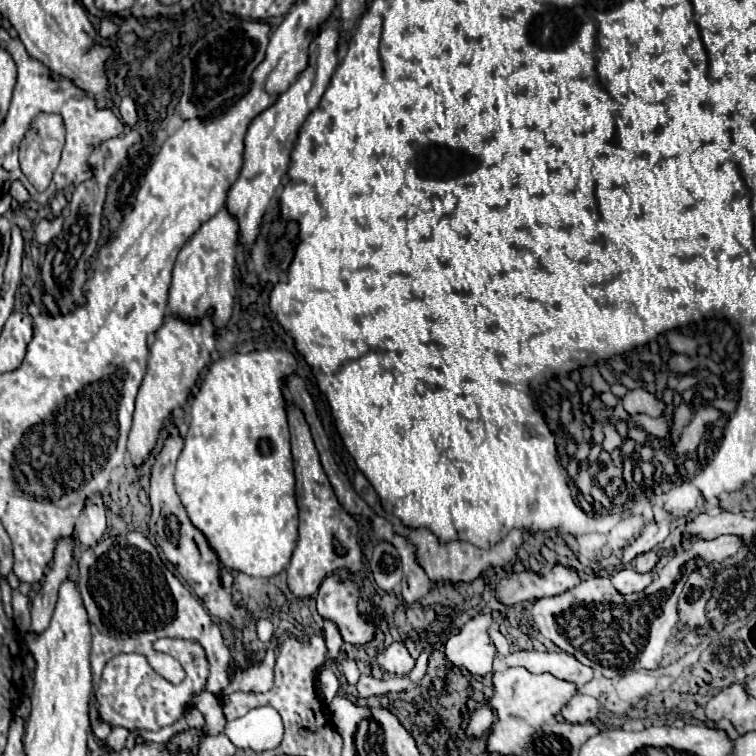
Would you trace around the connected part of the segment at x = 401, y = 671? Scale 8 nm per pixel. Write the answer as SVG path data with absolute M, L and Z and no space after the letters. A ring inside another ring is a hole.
M392 642L390 646L384 646L382 650L376 652L376 656L372 658L370 666L378 666L382 672L404 676L414 668L414 660L410 658L410 654L404 648L404 644Z

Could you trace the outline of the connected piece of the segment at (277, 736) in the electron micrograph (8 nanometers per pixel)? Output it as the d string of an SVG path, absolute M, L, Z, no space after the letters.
M262 706L250 710L246 716L238 720L228 722L224 734L238 750L252 750L258 754L280 746L284 736L284 726L280 714L274 708Z

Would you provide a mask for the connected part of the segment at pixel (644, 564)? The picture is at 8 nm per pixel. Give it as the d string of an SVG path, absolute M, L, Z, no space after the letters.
M646 552L646 554L642 554L642 556L636 558L634 566L636 566L636 570L640 574L646 574L646 572L652 572L654 570L654 566L658 564L658 560L660 560L660 554L658 552Z

